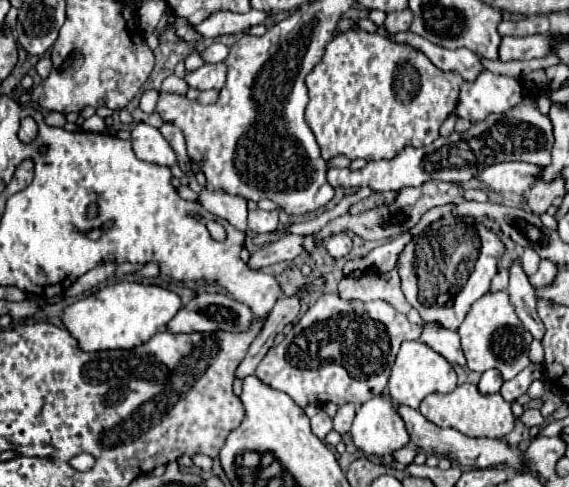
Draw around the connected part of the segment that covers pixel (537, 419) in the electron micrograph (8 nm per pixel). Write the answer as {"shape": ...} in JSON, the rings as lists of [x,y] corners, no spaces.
{"shape":[[[525,409],[519,419],[521,419],[521,423],[523,423],[525,427],[533,427],[533,425],[543,425],[543,423],[545,423],[543,415],[539,413],[539,409]]]}

